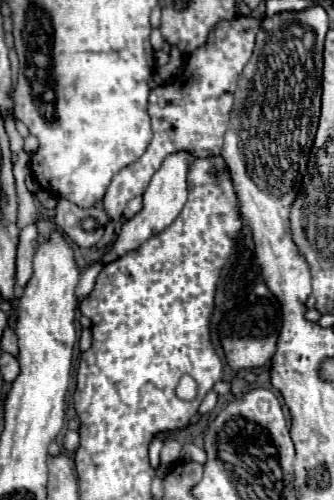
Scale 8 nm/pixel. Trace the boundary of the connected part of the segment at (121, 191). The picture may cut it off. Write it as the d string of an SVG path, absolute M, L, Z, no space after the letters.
M237 16L231 20L221 20L215 28L211 28L207 42L189 54L183 70L183 80L151 90L149 116L153 126L153 140L137 162L125 166L113 176L103 198L103 206L109 218L121 218L125 204L145 192L151 176L161 168L167 156L177 152L189 152L195 158L207 158L221 152L223 136L229 128L237 80L253 54L259 28L261 18L255 16Z

